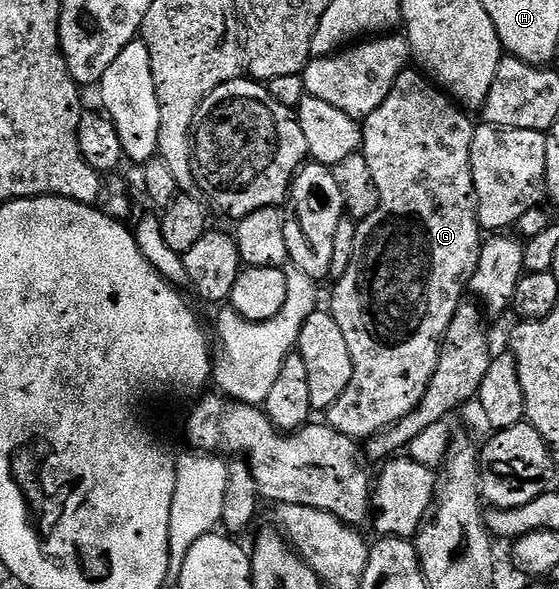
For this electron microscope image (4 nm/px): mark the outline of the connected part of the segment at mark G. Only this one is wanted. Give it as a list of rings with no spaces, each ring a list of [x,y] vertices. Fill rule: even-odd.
[[[407,69],[400,73],[400,77],[396,77],[396,85],[392,85],[392,93],[386,98],[384,105],[380,105],[380,109],[376,109],[376,113],[369,115],[362,123],[360,153],[368,161],[368,169],[372,169],[372,181],[376,181],[378,190],[378,207],[369,217],[357,224],[355,252],[352,253],[351,264],[348,265],[347,272],[336,279],[334,296],[328,304],[330,314],[336,317],[336,325],[340,325],[340,330],[344,333],[344,341],[348,341],[348,353],[352,353],[352,381],[348,381],[348,389],[344,389],[340,401],[336,401],[336,405],[324,412],[324,419],[329,427],[355,441],[369,440],[370,436],[408,417],[408,413],[412,413],[412,409],[420,405],[436,373],[438,354],[442,352],[442,339],[446,335],[448,325],[452,325],[456,309],[464,302],[465,295],[462,294],[467,294],[470,278],[476,273],[484,242],[484,231],[478,225],[478,200],[474,198],[474,174],[470,164],[476,123],[465,114],[469,115],[451,96],[435,86],[421,70]]]

